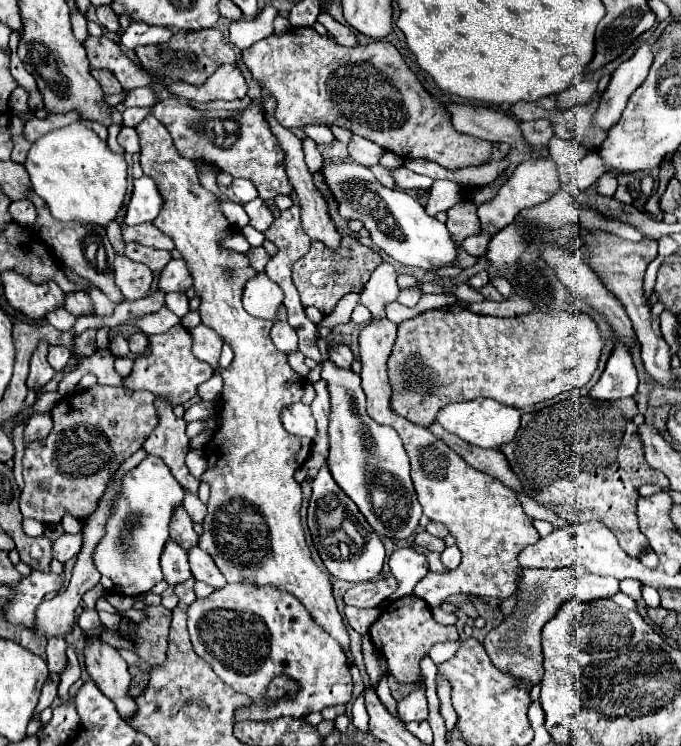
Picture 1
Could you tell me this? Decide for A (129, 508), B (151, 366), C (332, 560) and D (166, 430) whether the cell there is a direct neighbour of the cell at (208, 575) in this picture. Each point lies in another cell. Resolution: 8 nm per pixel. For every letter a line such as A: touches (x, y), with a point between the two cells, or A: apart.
A: apart
B: apart
C: apart
D: apart

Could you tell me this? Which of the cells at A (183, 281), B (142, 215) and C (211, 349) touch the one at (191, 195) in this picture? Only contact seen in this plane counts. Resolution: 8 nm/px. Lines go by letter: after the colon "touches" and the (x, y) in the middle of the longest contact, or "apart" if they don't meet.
A: touches (189, 270)
B: touches (159, 191)
C: touches (215, 331)

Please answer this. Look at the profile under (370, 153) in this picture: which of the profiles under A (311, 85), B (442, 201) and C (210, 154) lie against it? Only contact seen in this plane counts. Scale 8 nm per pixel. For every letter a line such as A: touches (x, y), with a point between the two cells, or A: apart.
A: touches (369, 140)
B: apart
C: apart

